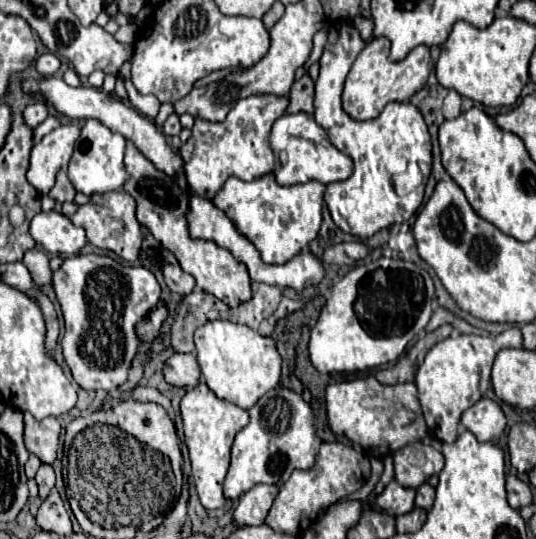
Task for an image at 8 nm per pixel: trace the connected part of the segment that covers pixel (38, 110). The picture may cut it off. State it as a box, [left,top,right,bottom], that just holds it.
[22,102,48,128]

